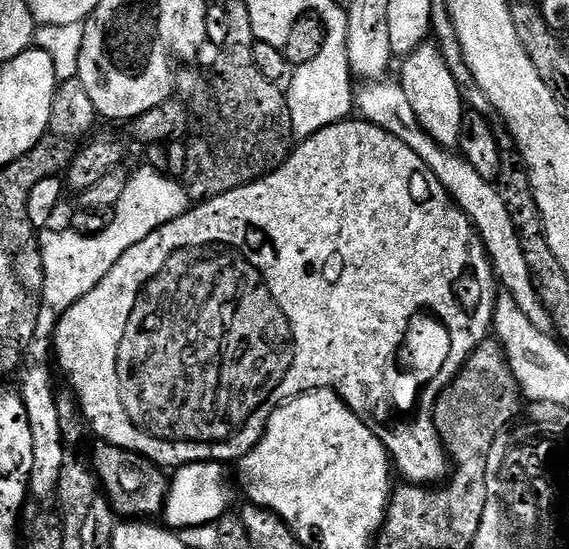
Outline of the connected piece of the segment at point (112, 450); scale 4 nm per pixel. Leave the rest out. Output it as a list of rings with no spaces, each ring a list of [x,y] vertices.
[[[103,441],[97,442],[95,445],[97,447],[93,449],[92,455],[90,454],[90,466],[95,471],[101,487],[104,488],[113,512],[120,517],[159,516],[168,499],[169,476],[157,464],[151,463],[149,459],[138,453]]]

